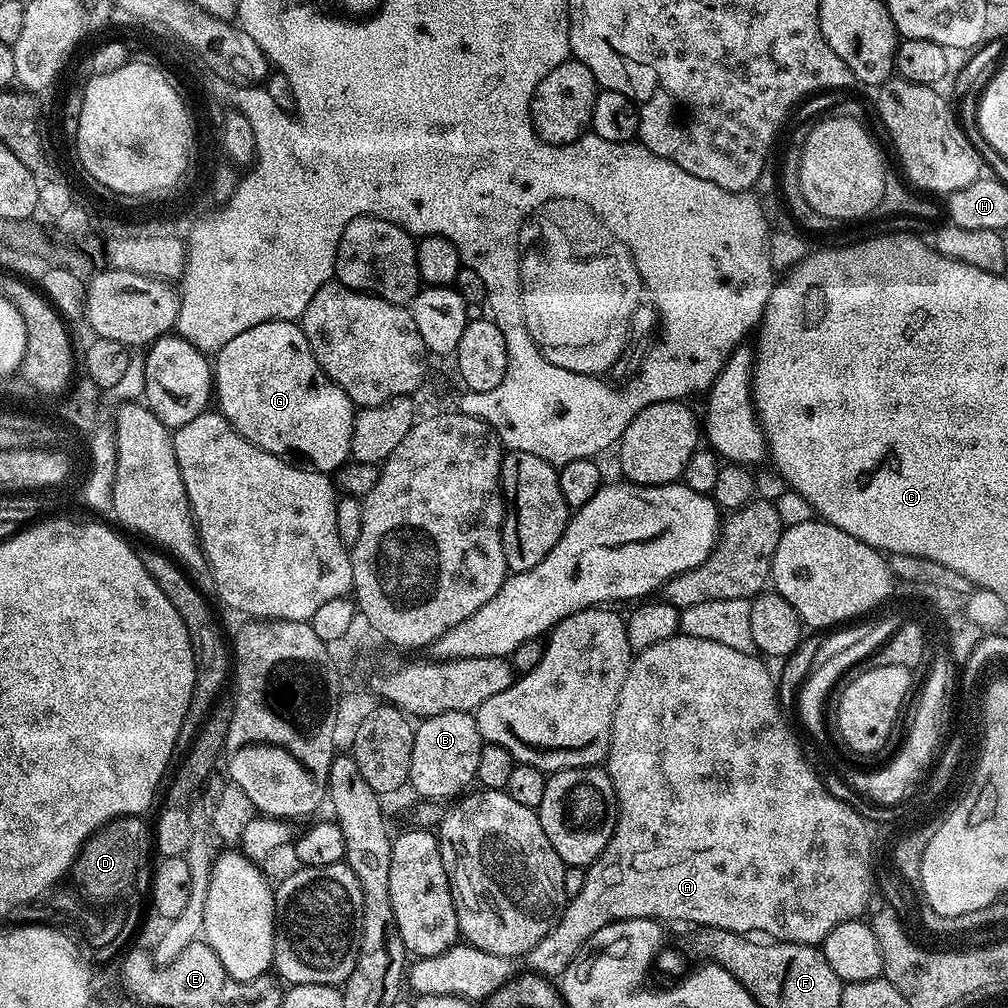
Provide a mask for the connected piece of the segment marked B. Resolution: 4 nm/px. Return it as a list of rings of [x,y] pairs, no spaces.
[[[447,712],[425,716],[415,725],[415,730],[408,783],[417,797],[428,802],[445,802],[451,796],[467,793],[476,780],[478,758],[485,746],[478,734],[475,715],[471,712]]]

